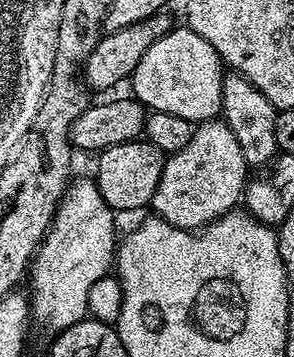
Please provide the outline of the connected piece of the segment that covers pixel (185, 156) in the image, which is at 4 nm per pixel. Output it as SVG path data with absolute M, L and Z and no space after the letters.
M223 118L209 119L196 127L194 137L178 153L164 160L162 177L150 204L151 210L170 225L195 231L227 215L237 206L250 168L242 157L242 145Z

